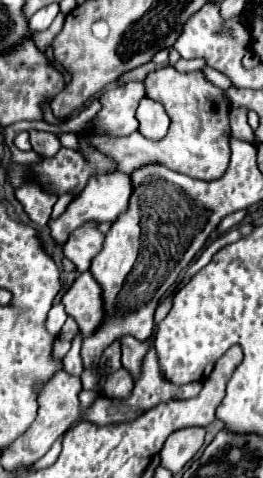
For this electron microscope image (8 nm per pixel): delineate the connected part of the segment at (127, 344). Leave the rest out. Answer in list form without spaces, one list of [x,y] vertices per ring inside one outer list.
[[[124,335],[118,341],[120,341],[120,349],[122,349],[122,365],[134,377],[138,377],[140,363],[142,363],[142,359],[144,359],[150,343],[138,343],[138,339],[135,339],[132,335]]]

